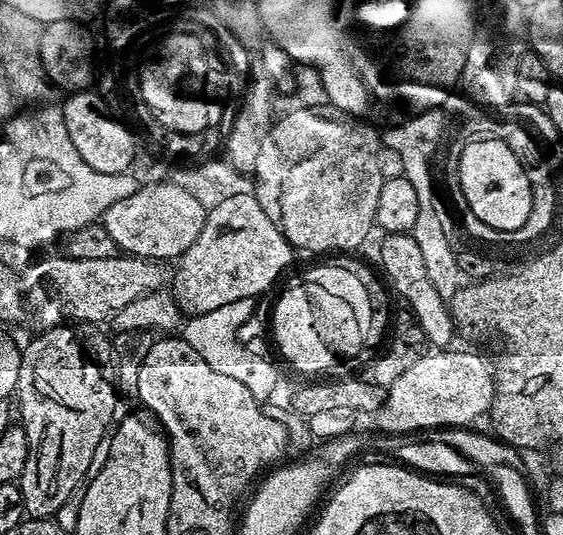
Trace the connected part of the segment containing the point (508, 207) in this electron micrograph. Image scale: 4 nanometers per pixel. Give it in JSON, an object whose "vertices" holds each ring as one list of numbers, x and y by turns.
{"vertices":[[479,138,470,141,462,150,460,159,460,181,462,194,466,194,466,202,486,226,494,226,494,230,518,230,526,218,530,218,530,182,528,170,514,156,512,144,500,140]]}

